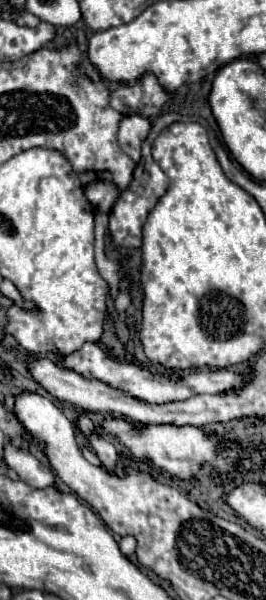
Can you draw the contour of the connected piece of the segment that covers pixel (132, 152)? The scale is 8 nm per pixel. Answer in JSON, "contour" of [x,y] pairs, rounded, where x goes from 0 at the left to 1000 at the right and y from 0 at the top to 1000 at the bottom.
{"contour":[[[470,192],[447,205],[447,222],[440,222],[447,242],[500,268],[523,268],[530,262],[530,235],[553,228],[560,212],[568,212],[560,198],[523,192],[500,192],[500,195]]]}

